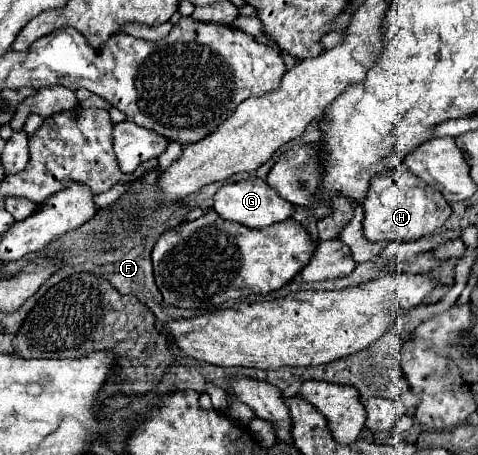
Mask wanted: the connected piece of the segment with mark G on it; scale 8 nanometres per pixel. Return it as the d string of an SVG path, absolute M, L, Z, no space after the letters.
M253 177L253 179L243 179L243 181L235 181L235 183L227 183L223 185L217 193L215 193L215 205L213 209L227 221L237 221L245 227L251 229L265 229L273 223L285 221L293 215L293 205L289 201L285 201L265 179Z

